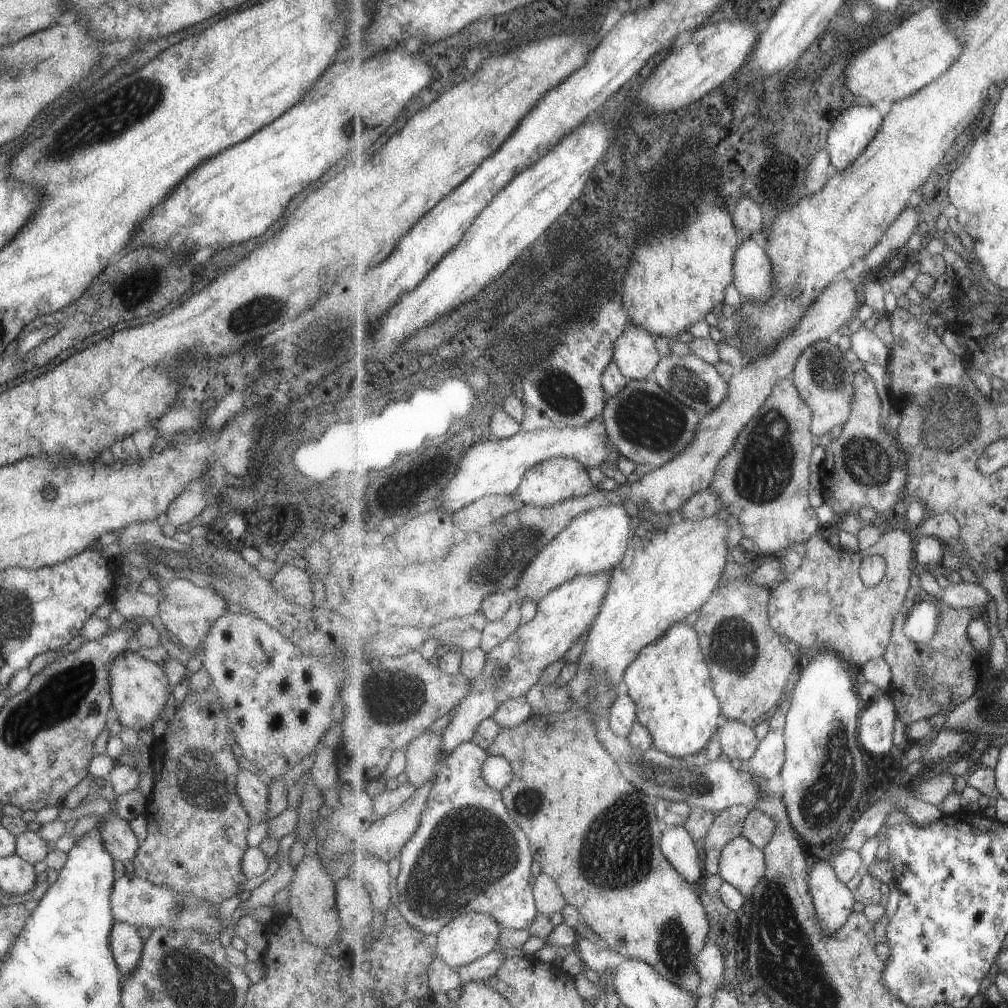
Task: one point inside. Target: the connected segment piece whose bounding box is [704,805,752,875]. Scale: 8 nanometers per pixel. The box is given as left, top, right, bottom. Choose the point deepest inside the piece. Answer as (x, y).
(729, 824)

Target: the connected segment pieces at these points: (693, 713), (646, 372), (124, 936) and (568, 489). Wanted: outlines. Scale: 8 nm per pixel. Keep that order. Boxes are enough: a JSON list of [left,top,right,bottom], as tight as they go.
[[624,621,722,758],[614,322,663,380],[109,922,143,978],[515,457,595,507]]

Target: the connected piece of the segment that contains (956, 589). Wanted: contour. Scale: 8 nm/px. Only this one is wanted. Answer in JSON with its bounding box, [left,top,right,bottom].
[936,582,989,608]

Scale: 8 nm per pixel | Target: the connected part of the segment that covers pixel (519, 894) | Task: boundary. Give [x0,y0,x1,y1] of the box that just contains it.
[393,741,540,935]

